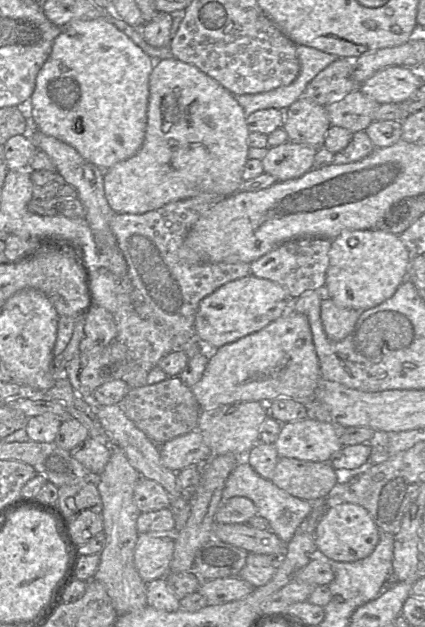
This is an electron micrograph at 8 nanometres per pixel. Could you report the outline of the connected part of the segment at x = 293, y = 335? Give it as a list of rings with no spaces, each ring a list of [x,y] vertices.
[[[289,309],[263,329],[209,353],[202,378],[190,389],[201,410],[248,401],[268,405],[278,397],[289,397],[303,404],[316,420],[332,420],[316,394],[319,379],[319,361],[309,321],[304,314]]]

